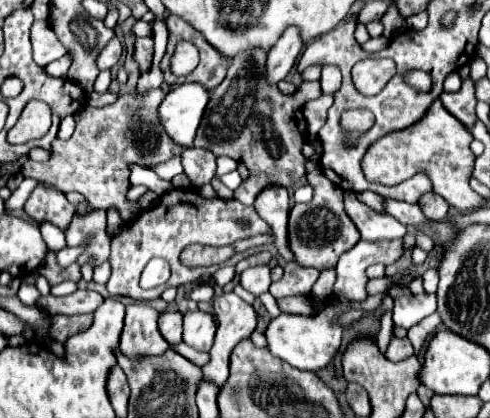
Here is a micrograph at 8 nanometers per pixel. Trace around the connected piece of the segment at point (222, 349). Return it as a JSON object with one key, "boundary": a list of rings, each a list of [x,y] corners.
{"boundary":[[[223,294],[219,298],[215,298],[215,316],[217,316],[217,336],[215,336],[215,344],[211,348],[211,360],[209,364],[203,366],[203,380],[215,384],[217,388],[223,388],[223,384],[229,378],[229,356],[235,348],[235,344],[239,344],[239,340],[249,338],[253,334],[253,330],[257,328],[257,312],[251,304],[243,302],[239,296],[233,294]]]}

